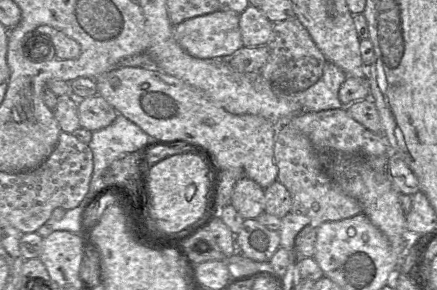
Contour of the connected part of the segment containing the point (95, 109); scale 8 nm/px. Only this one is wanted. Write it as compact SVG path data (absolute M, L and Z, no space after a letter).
M101 96L78 99L80 126L91 132L111 125L117 117L116 110Z

